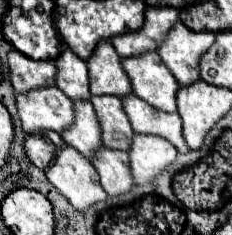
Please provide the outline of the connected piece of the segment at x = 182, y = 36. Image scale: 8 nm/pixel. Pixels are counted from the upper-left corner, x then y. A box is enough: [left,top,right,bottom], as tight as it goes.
[157,21,215,85]

